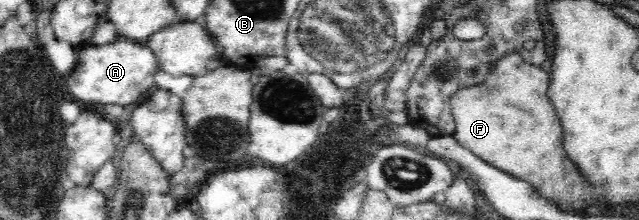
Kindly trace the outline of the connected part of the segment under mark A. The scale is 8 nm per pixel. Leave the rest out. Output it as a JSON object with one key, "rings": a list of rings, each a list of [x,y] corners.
{"rings":[[[118,36],[114,44],[100,48],[89,45],[83,49],[66,84],[68,92],[84,104],[118,104],[125,108],[154,86],[154,75],[158,71],[157,60],[147,45]]]}

